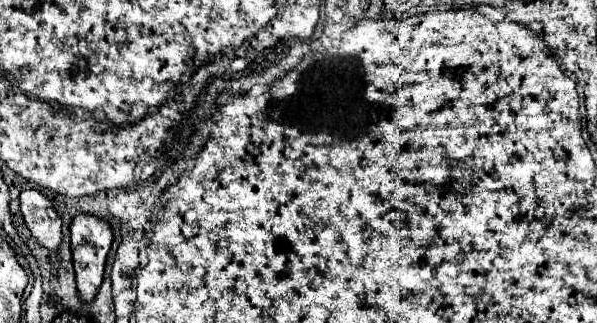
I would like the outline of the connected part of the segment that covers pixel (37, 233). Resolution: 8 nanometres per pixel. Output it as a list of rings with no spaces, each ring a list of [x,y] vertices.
[[[28,189],[20,193],[20,213],[32,237],[52,253],[58,253],[62,241],[62,219],[52,203],[40,191]]]

